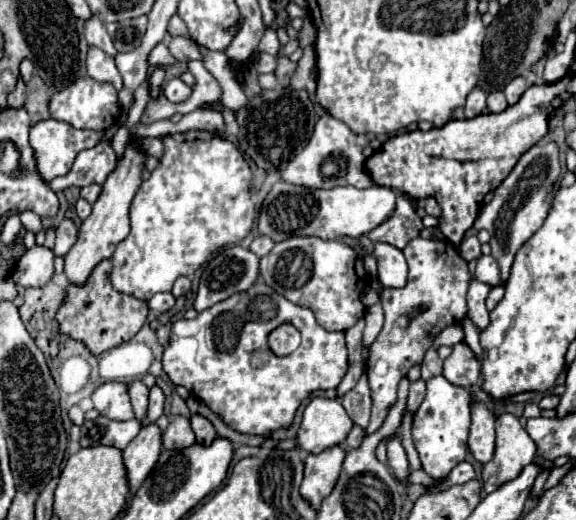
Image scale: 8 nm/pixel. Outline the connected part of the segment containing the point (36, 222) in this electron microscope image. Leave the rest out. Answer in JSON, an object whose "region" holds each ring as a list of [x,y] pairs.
{"region":[[[22,212],[22,214],[20,214],[20,222],[22,222],[22,228],[24,228],[24,230],[34,232],[34,234],[38,234],[38,232],[44,228],[42,218],[36,216],[34,212]]]}

